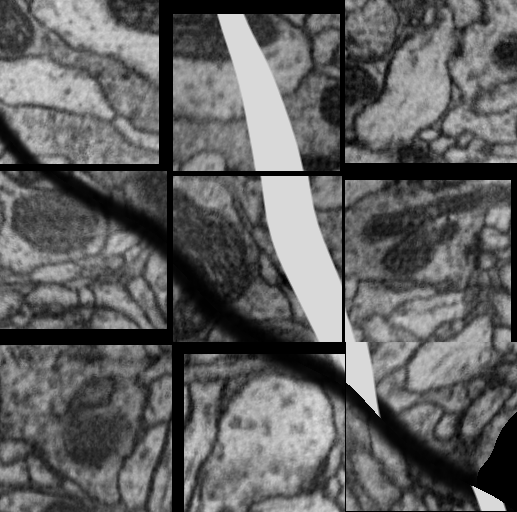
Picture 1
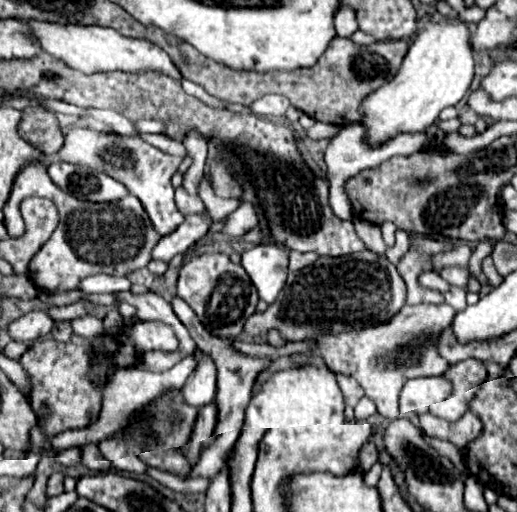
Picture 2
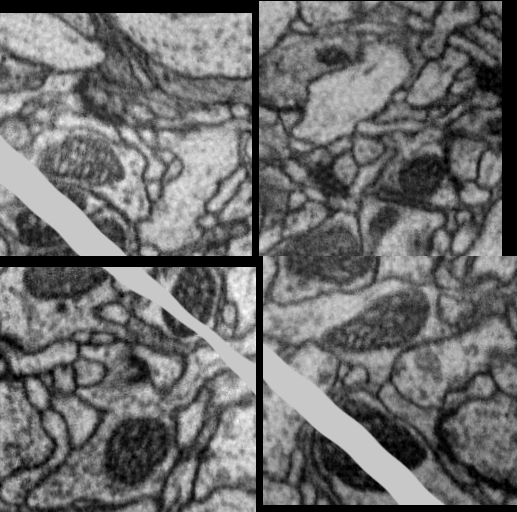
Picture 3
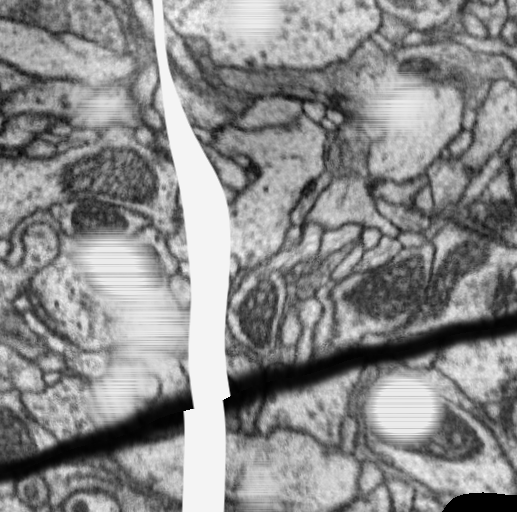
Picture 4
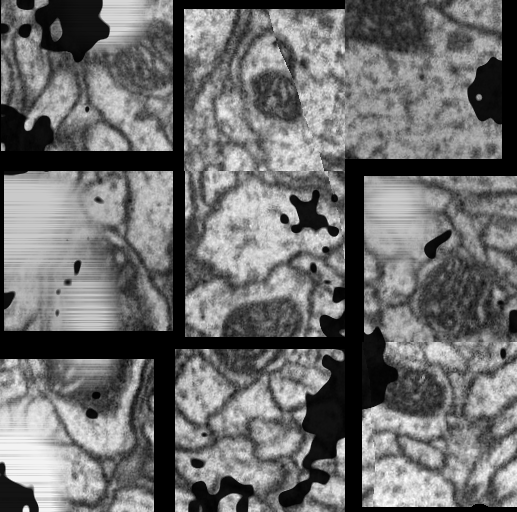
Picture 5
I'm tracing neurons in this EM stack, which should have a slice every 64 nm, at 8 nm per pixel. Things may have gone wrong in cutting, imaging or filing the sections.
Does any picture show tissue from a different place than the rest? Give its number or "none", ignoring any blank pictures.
5

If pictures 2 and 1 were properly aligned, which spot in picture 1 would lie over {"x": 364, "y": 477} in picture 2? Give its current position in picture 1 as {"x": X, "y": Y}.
{"x": 315, "y": 496}

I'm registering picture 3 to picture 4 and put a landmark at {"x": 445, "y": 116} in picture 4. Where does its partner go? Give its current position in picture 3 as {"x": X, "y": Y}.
{"x": 369, "y": 96}

